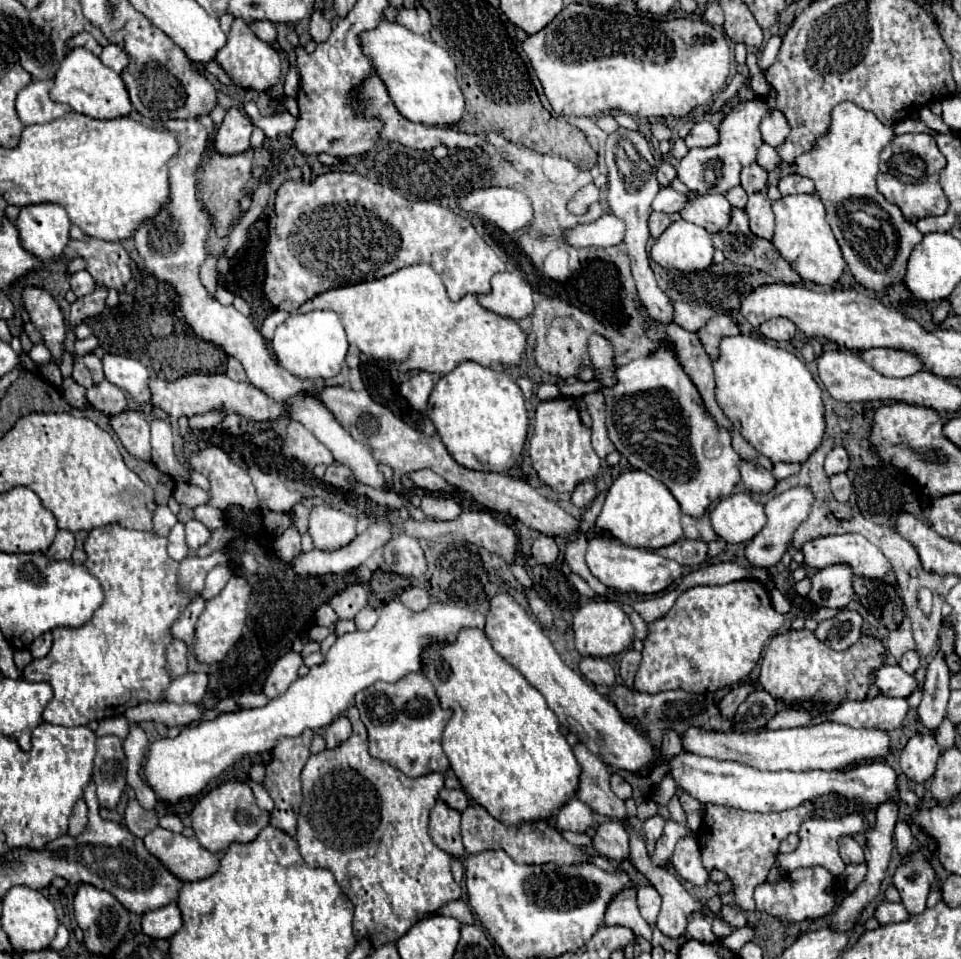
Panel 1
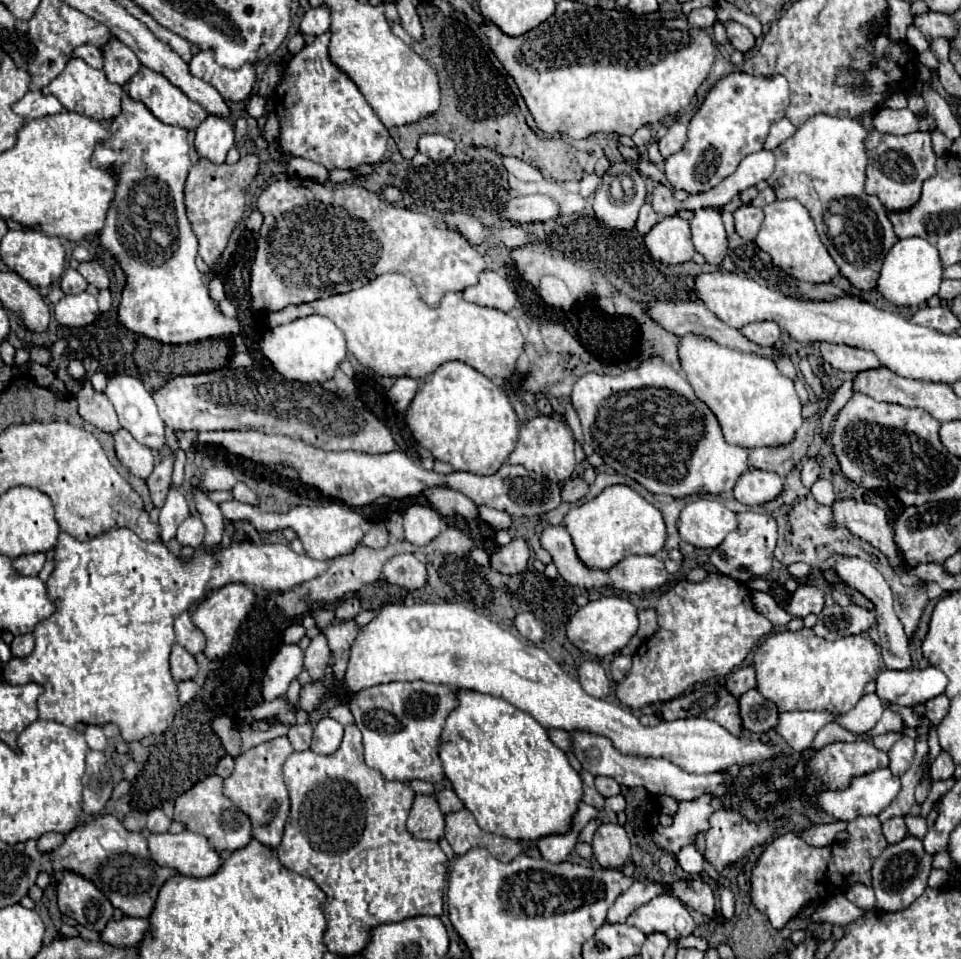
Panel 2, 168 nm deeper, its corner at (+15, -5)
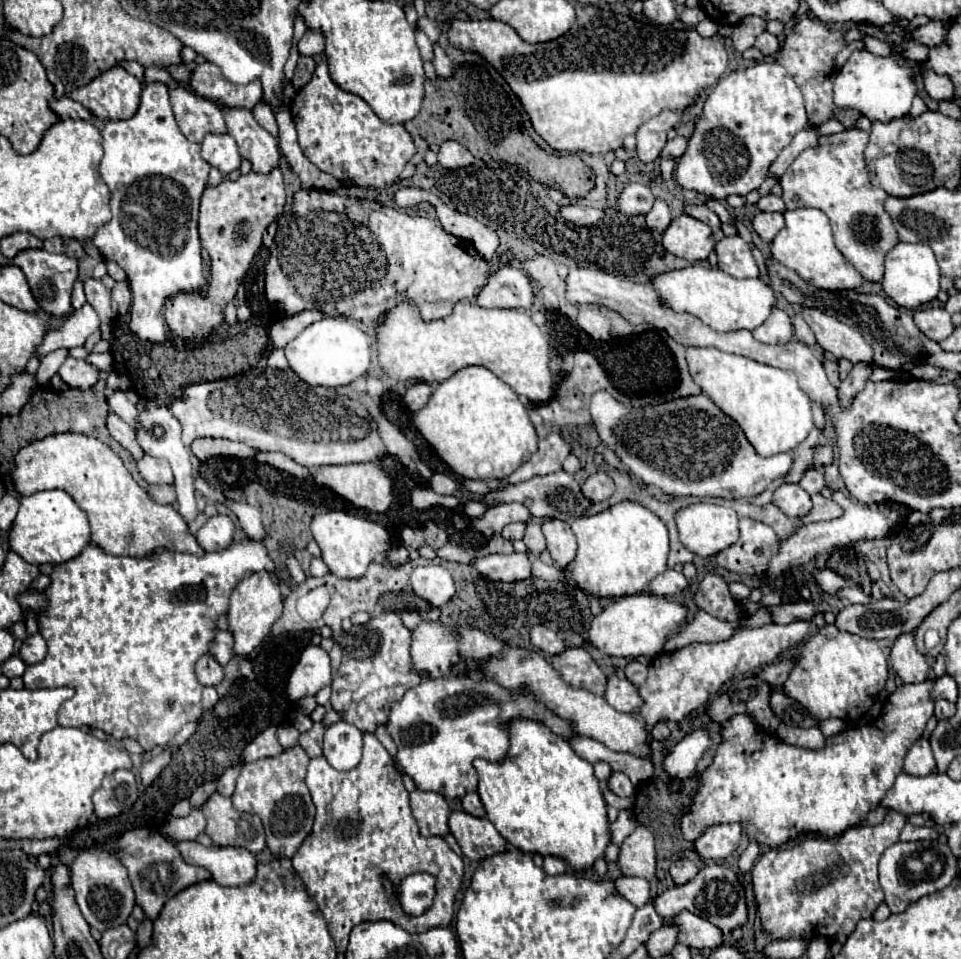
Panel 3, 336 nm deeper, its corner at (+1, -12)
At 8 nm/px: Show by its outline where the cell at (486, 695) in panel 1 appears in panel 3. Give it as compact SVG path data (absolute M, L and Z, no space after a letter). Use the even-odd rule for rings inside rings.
M514 719L510 723L510 749L504 763L490 763L476 759L478 771L478 795L484 803L486 817L494 823L498 833L516 849L524 853L540 853L562 859L574 871L590 869L598 859L606 857L606 847L612 843L610 823L606 815L606 801L600 791L600 783L592 771L592 763L580 759L568 741L548 733L548 729L536 721Z

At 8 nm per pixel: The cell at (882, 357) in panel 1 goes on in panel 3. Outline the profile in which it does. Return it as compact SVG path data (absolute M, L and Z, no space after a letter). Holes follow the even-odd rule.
M802 307L802 317L814 331L818 343L824 351L830 351L836 359L850 359L852 363L872 361L872 347L864 341L864 337L850 325L822 313L820 309Z

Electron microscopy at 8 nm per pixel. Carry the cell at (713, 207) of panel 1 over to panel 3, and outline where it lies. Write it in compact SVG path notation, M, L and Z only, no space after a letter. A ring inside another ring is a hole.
M740 235L724 237L716 243L718 267L732 277L758 277L758 265L752 257L750 247L742 241Z

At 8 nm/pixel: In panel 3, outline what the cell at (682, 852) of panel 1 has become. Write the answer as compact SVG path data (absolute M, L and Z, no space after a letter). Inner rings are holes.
M686 857L678 859L678 861L674 861L670 865L670 875L672 875L672 879L674 879L676 885L684 885L686 881L694 879L696 873L698 873L698 867L690 859L686 859Z

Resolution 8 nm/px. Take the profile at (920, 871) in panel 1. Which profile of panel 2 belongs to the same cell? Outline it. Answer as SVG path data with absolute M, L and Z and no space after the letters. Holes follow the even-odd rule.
M904 838L898 844L886 846L872 866L872 886L876 892L876 908L884 912L896 912L896 910L908 908L926 890L926 880L930 870L932 870L932 856L924 852L922 840Z

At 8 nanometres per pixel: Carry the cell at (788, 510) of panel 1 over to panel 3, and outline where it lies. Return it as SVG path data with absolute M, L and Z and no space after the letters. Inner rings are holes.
M740 519L740 537L716 555L716 563L738 575L762 575L770 557L778 551L780 537L772 527L756 519Z

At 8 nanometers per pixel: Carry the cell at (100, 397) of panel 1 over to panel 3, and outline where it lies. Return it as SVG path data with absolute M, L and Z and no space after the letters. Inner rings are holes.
M110 413L106 425L108 425L110 435L112 435L124 449L128 449L130 455L132 455L136 461L144 457L144 451L142 451L142 447L140 447L138 441L136 441L136 433L128 427L128 423L124 423L116 413Z

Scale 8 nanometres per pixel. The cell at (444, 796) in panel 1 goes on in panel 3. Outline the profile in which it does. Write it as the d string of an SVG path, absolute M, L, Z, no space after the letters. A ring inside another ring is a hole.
M468 793L468 795L462 799L462 807L464 807L466 813L470 813L470 815L474 815L474 817L484 817L484 815L486 815L484 805L482 805L478 793Z

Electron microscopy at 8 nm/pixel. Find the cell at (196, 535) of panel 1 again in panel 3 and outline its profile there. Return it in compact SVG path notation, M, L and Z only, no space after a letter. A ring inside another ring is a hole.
M214 515L196 533L196 539L206 551L226 549L226 545L234 541L234 529L234 521L228 515Z

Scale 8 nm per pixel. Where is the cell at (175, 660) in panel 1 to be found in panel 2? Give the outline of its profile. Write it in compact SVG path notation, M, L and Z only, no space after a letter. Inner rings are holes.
M174 644L172 652L170 652L170 672L174 682L182 682L182 680L190 680L194 678L198 666L196 660L190 652L186 652L182 646Z

